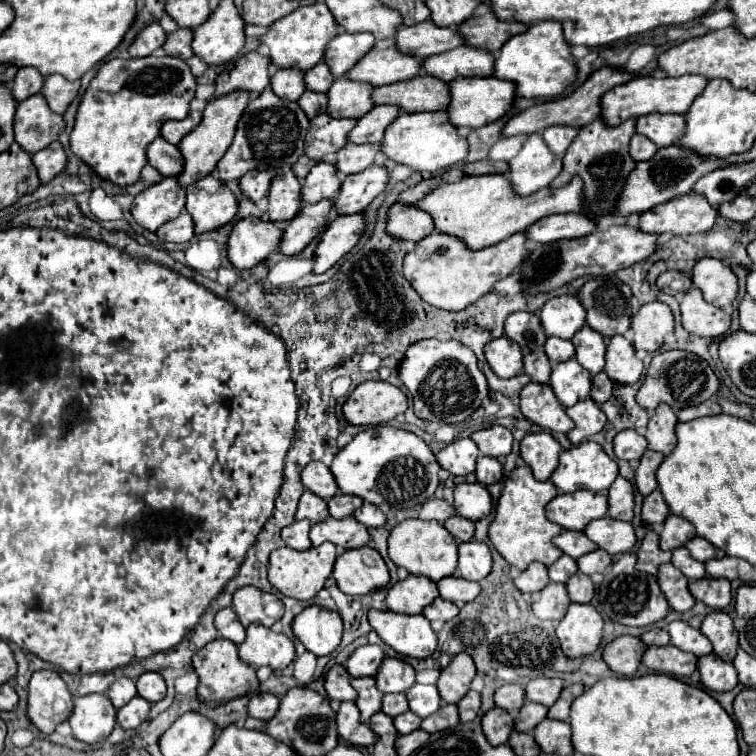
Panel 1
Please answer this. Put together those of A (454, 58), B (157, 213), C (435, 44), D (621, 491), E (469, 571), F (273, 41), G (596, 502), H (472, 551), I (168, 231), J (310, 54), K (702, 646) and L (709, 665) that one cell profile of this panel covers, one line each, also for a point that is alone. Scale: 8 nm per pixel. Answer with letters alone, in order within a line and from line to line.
A
B
C
D
E H
F J
G
I
K
L

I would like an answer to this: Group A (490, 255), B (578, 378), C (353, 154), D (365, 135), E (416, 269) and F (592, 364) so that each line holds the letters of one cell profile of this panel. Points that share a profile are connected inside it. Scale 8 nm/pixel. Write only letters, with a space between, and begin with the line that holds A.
A E
B
C
D
F

